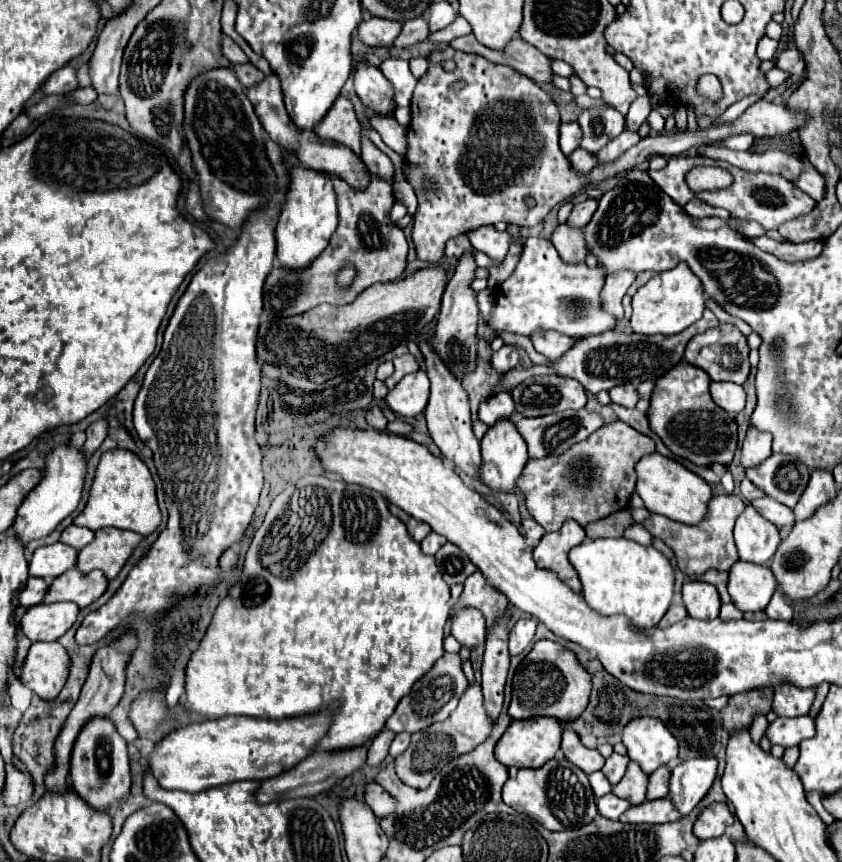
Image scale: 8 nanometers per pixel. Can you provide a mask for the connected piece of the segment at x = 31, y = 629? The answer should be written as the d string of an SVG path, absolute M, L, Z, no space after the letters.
M39 603L21 619L23 633L35 641L57 641L77 621L79 607L75 603Z

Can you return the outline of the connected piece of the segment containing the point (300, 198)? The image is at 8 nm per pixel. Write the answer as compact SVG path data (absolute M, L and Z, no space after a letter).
M299 165L293 167L287 201L281 209L275 229L279 267L293 273L305 271L321 255L321 251L325 251L335 229L337 229L337 203L331 179L319 171L311 171Z

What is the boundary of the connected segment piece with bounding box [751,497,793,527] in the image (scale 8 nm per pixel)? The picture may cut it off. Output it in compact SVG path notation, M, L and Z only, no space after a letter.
M761 497L761 499L753 499L751 505L765 517L769 519L771 523L775 523L777 527L785 527L785 525L793 525L793 511L787 507L783 507L781 503L773 501L773 499L767 499L767 497Z

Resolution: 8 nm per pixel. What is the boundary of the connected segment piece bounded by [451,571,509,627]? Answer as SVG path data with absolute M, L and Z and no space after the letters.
M475 571L473 575L467 577L465 589L463 589L459 601L455 603L455 607L451 609L451 615L461 611L461 609L473 607L473 609L479 609L483 613L487 627L493 627L495 621L505 615L507 605L509 605L509 601L505 599L505 595L501 595L499 591L489 587L485 583L481 571Z

